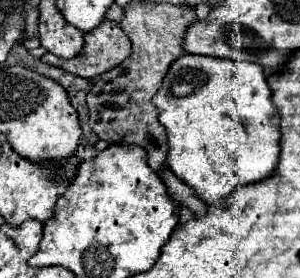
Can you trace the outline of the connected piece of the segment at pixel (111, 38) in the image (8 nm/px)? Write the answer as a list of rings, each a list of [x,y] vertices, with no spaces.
[[[104,19],[98,27],[84,35],[82,51],[72,59],[60,59],[52,53],[42,57],[44,63],[70,71],[78,77],[98,77],[130,55],[130,39],[118,23]]]

